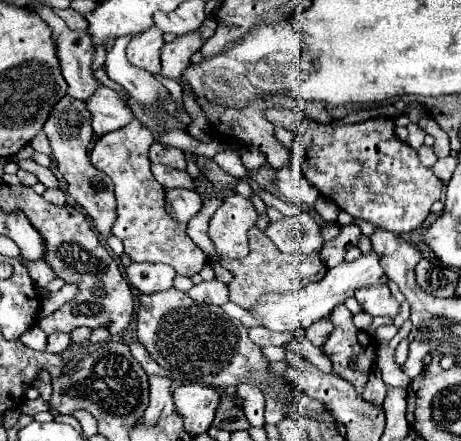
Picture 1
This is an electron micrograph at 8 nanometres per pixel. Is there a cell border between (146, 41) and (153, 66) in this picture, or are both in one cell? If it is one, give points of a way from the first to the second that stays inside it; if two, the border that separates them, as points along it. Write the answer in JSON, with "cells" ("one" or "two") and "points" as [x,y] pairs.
{"cells":"one","points":[[149,52]]}

